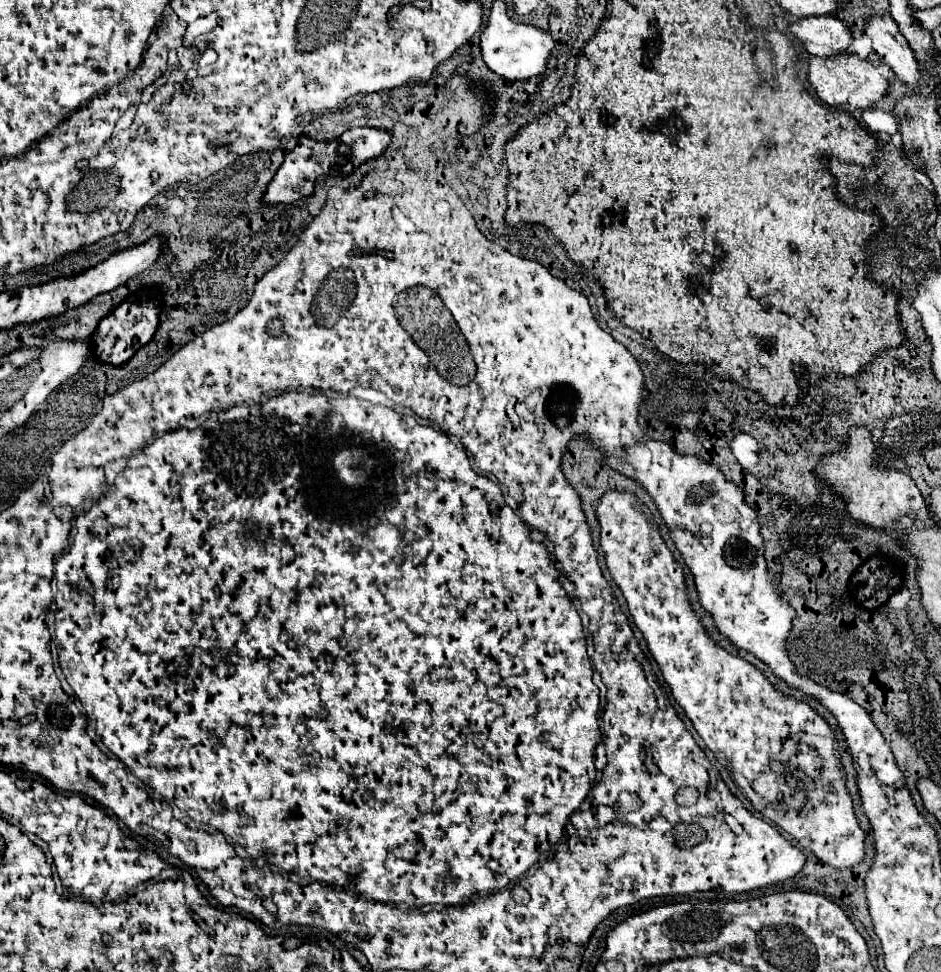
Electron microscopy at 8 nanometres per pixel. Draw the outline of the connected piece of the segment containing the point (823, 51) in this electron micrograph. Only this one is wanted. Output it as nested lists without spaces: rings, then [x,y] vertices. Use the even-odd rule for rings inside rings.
[[[811,16],[795,20],[791,32],[803,40],[805,48],[813,56],[839,56],[847,54],[847,48],[853,44],[853,30],[849,22],[839,20],[837,16]]]

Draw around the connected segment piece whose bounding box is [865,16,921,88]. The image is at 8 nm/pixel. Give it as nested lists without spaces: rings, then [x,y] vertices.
[[[891,16],[869,18],[865,34],[871,38],[873,50],[881,56],[881,62],[887,64],[899,80],[903,80],[911,88],[921,86],[919,64],[913,56],[913,50],[909,48],[907,38],[901,34]]]

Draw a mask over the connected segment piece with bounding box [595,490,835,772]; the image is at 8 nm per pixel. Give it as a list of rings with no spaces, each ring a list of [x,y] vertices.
[[[609,490],[601,496],[595,508],[595,516],[601,528],[601,550],[605,554],[607,568],[615,584],[621,588],[629,604],[629,612],[635,620],[635,626],[647,640],[647,646],[655,662],[659,664],[665,682],[669,684],[677,704],[685,710],[687,718],[693,722],[693,728],[699,732],[707,748],[715,754],[723,752],[733,772],[749,768],[755,762],[761,764],[763,756],[777,754],[781,750],[781,742],[797,732],[809,732],[817,736],[835,734],[829,722],[821,714],[817,714],[807,702],[795,700],[777,690],[761,670],[757,670],[747,660],[727,652],[707,634],[707,630],[701,624],[701,618],[691,608],[689,590],[685,584],[685,570],[679,566],[665,540],[659,536],[659,530],[651,520],[651,510],[643,506],[641,498],[637,498],[629,490]]]

